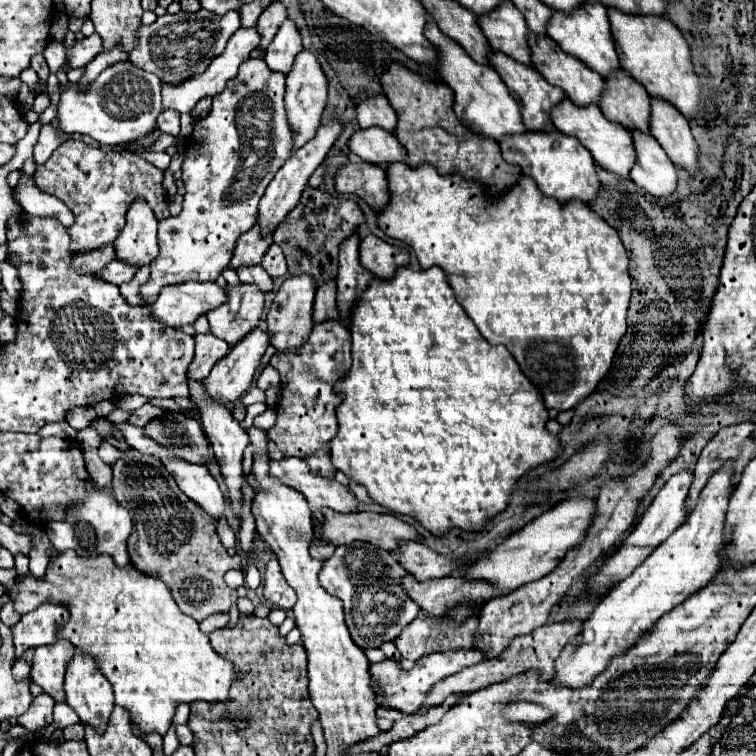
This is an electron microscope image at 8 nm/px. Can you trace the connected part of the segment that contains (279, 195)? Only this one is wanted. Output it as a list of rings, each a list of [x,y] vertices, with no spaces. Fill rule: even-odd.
[[[327,120],[325,124],[319,126],[319,134],[307,142],[303,148],[299,148],[297,152],[291,154],[291,158],[281,166],[281,170],[275,174],[275,178],[271,180],[271,186],[267,186],[267,192],[263,194],[261,202],[259,202],[259,214],[257,214],[257,226],[261,230],[263,236],[269,236],[277,230],[277,226],[287,218],[287,214],[295,208],[295,204],[299,202],[309,176],[315,172],[315,168],[323,162],[323,158],[327,156],[329,148],[333,146],[333,142],[337,140],[337,136],[341,134],[341,124]]]

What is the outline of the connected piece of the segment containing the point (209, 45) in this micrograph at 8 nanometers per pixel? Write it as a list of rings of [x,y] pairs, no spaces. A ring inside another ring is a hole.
[[[199,10],[195,14],[165,14],[151,26],[139,28],[139,46],[129,54],[129,60],[153,74],[159,74],[163,84],[179,84],[199,72],[203,72],[215,56],[219,56],[229,38],[241,28],[239,12],[227,12],[223,16]]]

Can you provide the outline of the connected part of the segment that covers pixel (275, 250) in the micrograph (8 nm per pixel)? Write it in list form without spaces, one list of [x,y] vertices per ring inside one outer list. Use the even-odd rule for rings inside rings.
[[[275,244],[267,250],[267,254],[265,254],[261,266],[267,270],[267,274],[269,274],[271,278],[279,278],[279,276],[287,274],[285,256],[283,256],[283,252],[279,250],[279,246],[275,246]]]

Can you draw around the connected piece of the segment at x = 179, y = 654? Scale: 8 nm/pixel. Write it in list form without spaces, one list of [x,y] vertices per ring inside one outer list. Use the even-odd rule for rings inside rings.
[[[75,550],[59,552],[57,558],[49,562],[43,578],[35,578],[31,572],[25,576],[15,576],[15,586],[9,588],[7,594],[19,614],[27,614],[43,602],[67,606],[69,620],[57,630],[57,638],[67,638],[75,648],[97,662],[97,668],[115,690],[115,704],[123,706],[131,714],[133,724],[143,732],[155,730],[165,736],[173,724],[175,708],[181,702],[227,702],[229,698],[229,686],[235,680],[233,664],[215,654],[209,644],[209,636],[199,630],[199,624],[191,616],[181,614],[171,598],[171,592],[167,592],[167,586],[159,582],[159,578],[145,576],[131,564],[119,568],[107,554],[83,558],[77,556]]]

